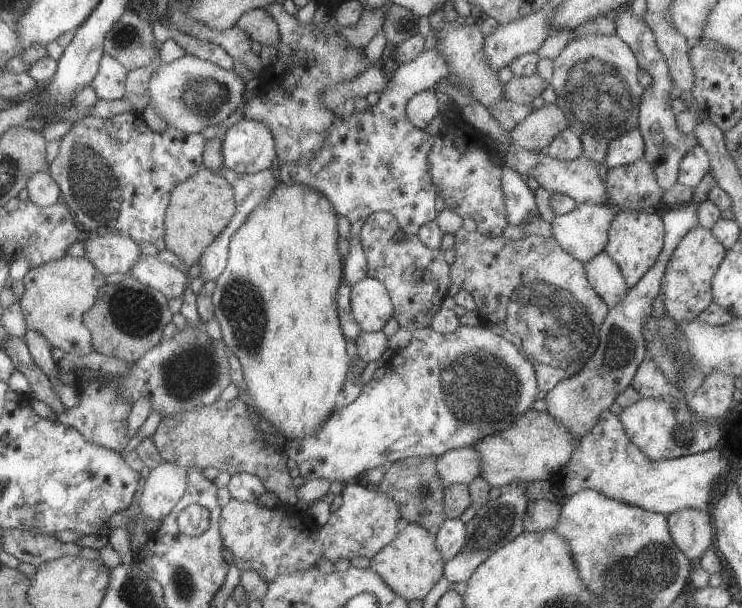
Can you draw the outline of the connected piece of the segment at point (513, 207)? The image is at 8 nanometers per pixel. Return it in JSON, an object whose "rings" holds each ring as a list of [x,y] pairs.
{"rings":[[[507,165],[502,167],[500,184],[508,224],[521,226],[523,222],[539,216],[533,192],[523,177]]]}

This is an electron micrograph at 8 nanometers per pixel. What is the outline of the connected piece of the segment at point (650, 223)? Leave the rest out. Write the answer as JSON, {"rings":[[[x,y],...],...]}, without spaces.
{"rings":[[[616,211],[609,224],[604,252],[617,264],[628,289],[633,287],[655,264],[662,250],[664,228],[654,211]]]}

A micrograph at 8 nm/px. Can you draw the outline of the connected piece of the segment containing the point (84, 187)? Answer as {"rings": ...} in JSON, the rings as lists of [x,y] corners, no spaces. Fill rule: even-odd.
{"rings":[[[126,112],[107,119],[83,117],[76,123],[73,123],[69,131],[60,139],[58,154],[50,161],[47,172],[57,184],[65,201],[66,208],[74,217],[74,221],[79,225],[83,234],[89,231],[118,231],[119,233],[127,234],[137,244],[154,244],[154,242],[164,236],[164,217],[169,203],[169,192],[173,190],[177,182],[182,182],[189,178],[189,176],[193,176],[203,166],[202,156],[205,140],[200,133],[181,134],[181,132],[173,130],[171,126],[168,126],[163,132],[153,132],[151,129],[147,127],[139,113]]]}

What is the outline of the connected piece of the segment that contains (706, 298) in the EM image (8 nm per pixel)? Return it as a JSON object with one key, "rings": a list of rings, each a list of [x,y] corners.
{"rings":[[[701,226],[691,228],[669,256],[661,278],[659,294],[663,298],[665,315],[675,323],[694,320],[711,302],[710,283],[717,271],[725,248],[711,235],[710,230]]]}

